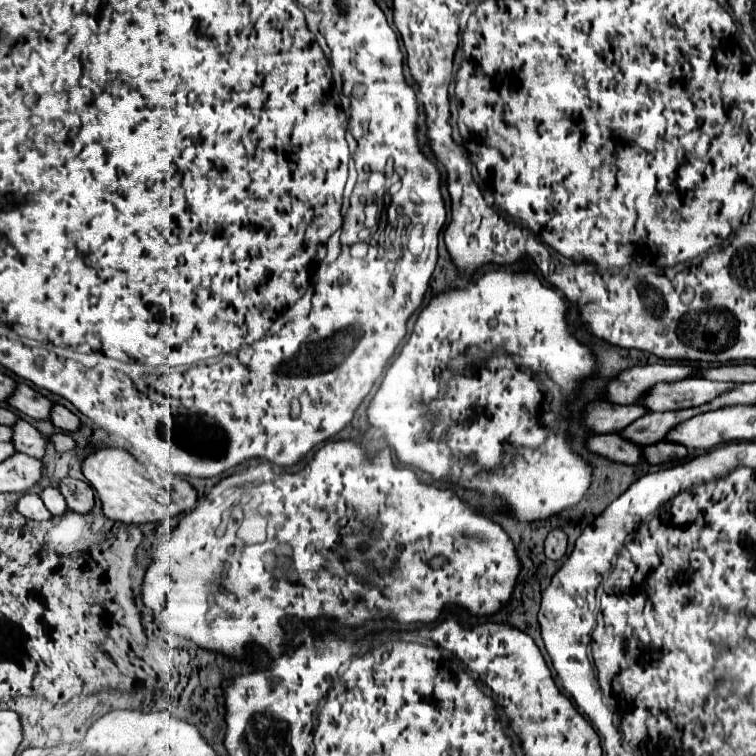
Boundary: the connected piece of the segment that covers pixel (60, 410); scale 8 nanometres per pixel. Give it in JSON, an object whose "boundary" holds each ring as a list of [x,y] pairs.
{"boundary":[[[55,404],[55,406],[53,406],[51,422],[53,422],[57,428],[65,430],[65,432],[75,432],[75,430],[79,430],[79,426],[81,426],[79,416],[75,416],[71,410],[67,410],[67,408],[61,406],[61,404]]]}

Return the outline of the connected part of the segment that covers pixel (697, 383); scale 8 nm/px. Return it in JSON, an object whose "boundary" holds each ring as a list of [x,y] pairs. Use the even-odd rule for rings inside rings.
{"boundary":[[[691,378],[673,384],[659,384],[649,390],[649,394],[641,400],[651,412],[663,410],[683,410],[691,406],[701,406],[711,402],[717,394],[731,390],[737,386],[735,382],[707,382],[701,378]]]}

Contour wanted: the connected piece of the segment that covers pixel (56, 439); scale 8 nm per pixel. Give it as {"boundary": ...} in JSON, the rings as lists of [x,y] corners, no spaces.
{"boundary":[[[65,432],[55,434],[51,440],[53,440],[53,444],[55,444],[55,450],[57,450],[57,452],[69,452],[69,450],[73,450],[73,448],[75,448],[75,440],[73,440],[69,434],[65,434]]]}

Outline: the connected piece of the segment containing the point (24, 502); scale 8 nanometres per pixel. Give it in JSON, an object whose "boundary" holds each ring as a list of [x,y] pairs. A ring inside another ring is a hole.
{"boundary":[[[25,494],[19,504],[17,504],[17,510],[25,516],[25,518],[31,518],[31,520],[51,520],[53,514],[45,508],[43,500],[37,496],[37,494]]]}

